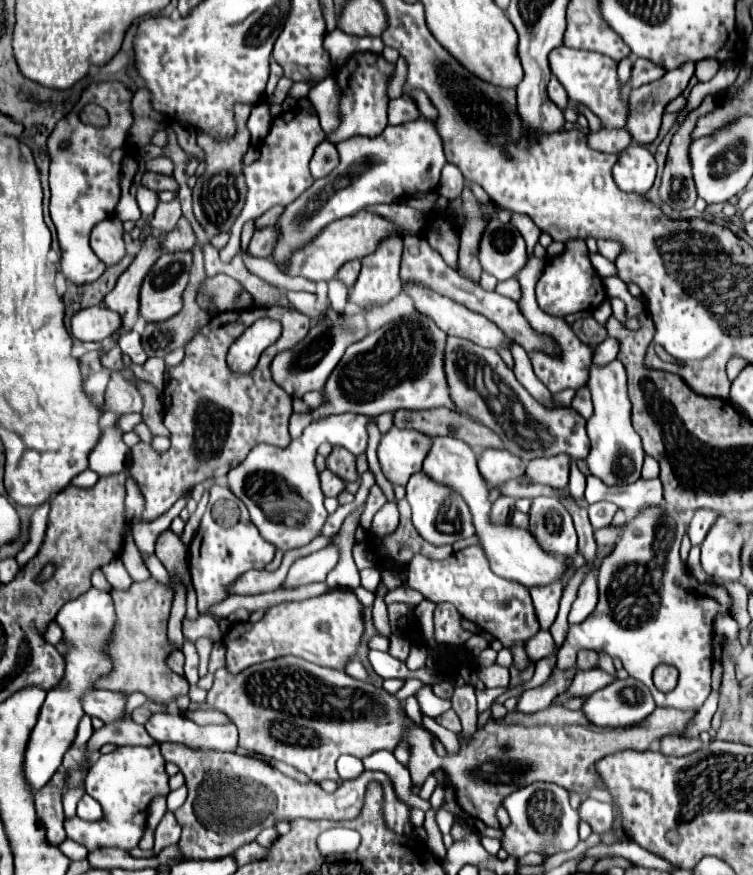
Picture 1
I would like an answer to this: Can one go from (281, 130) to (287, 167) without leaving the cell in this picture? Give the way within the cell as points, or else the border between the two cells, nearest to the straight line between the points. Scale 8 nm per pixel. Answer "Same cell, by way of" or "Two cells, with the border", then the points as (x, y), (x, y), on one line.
Same cell, by way of (285, 148)

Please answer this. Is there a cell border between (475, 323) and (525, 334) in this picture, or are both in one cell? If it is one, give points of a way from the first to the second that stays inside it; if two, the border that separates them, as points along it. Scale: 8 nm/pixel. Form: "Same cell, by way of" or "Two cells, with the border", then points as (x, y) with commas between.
Two cells, with the border (446, 297), (485, 316), (515, 343)

